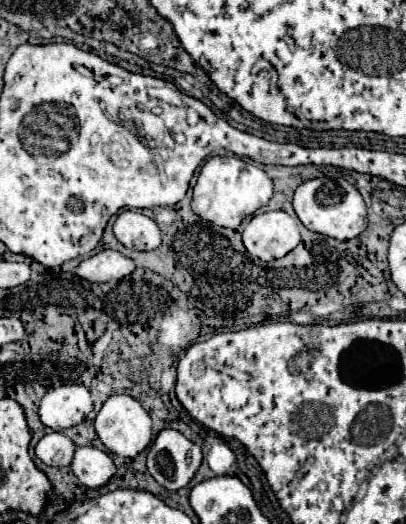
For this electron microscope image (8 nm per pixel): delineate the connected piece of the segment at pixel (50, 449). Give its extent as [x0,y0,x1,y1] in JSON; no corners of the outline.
[36,432,76,466]

